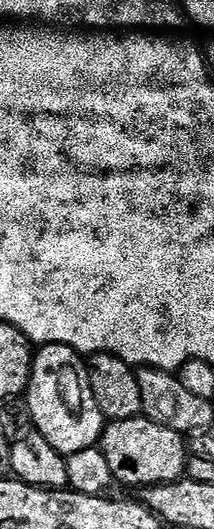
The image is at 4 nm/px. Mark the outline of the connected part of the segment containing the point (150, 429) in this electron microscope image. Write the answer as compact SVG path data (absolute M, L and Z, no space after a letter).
M141 414L125 420L105 423L99 445L112 471L113 481L143 490L153 484L169 484L185 475L190 448L181 433L170 430Z

